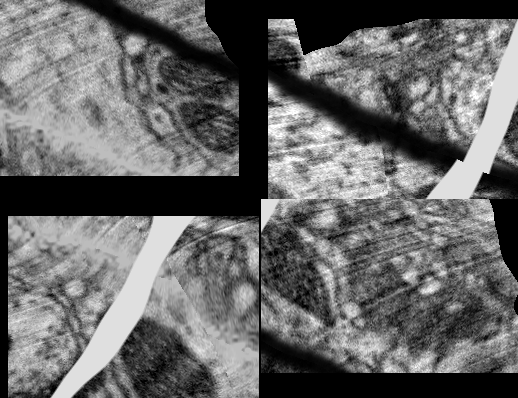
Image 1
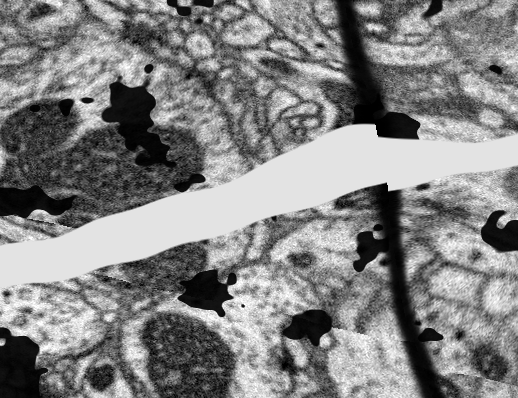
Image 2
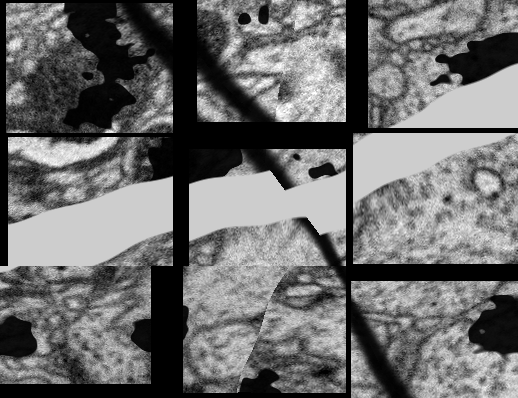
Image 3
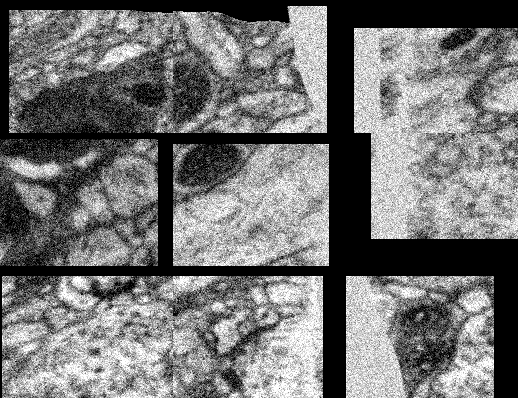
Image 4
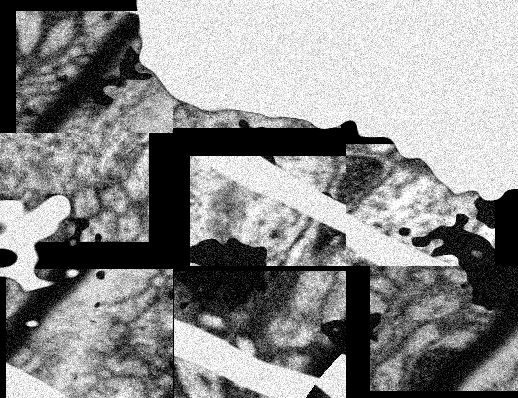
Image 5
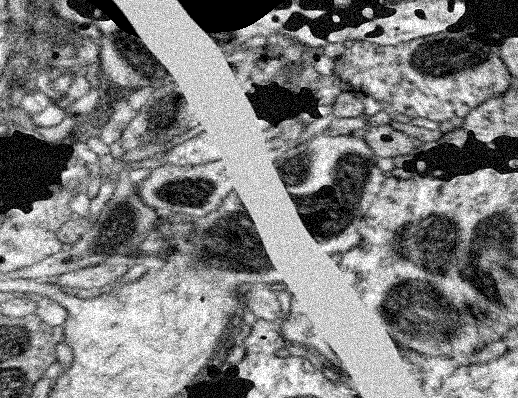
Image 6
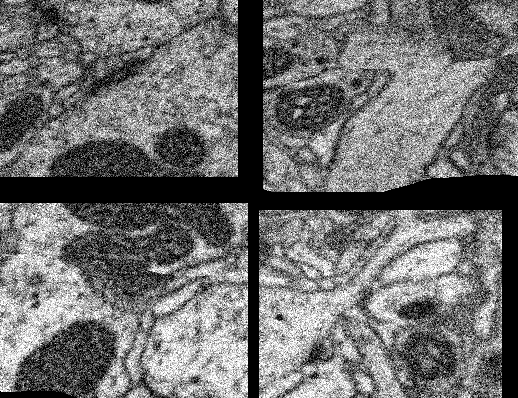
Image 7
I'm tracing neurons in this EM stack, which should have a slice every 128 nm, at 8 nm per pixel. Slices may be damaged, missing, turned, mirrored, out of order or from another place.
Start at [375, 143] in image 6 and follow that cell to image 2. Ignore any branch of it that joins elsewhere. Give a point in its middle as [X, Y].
[251, 29]

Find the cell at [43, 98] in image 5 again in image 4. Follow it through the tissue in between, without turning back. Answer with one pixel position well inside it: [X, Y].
[10, 337]

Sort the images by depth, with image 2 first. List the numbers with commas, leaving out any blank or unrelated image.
2, 7, 6, 1, 3, 4, 5

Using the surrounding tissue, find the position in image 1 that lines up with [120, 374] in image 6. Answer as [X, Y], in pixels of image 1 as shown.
[100, 115]

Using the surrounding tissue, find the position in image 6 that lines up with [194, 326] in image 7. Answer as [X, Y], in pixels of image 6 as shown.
[487, 393]

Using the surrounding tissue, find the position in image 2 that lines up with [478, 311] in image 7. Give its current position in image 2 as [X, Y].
[314, 80]

